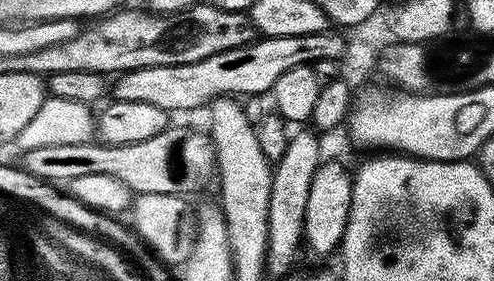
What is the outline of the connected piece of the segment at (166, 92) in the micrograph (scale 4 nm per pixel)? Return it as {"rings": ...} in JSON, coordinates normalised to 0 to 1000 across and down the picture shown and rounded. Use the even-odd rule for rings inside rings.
{"rings":[[[680,110],[638,117],[630,128],[526,132],[492,171],[437,189],[395,228],[318,231],[314,242],[261,249],[227,302],[227,345],[239,363],[308,370],[344,406],[413,381],[437,349],[528,335],[551,324],[557,288],[583,242],[640,228],[648,210],[686,214],[702,171],[704,139]]]}

